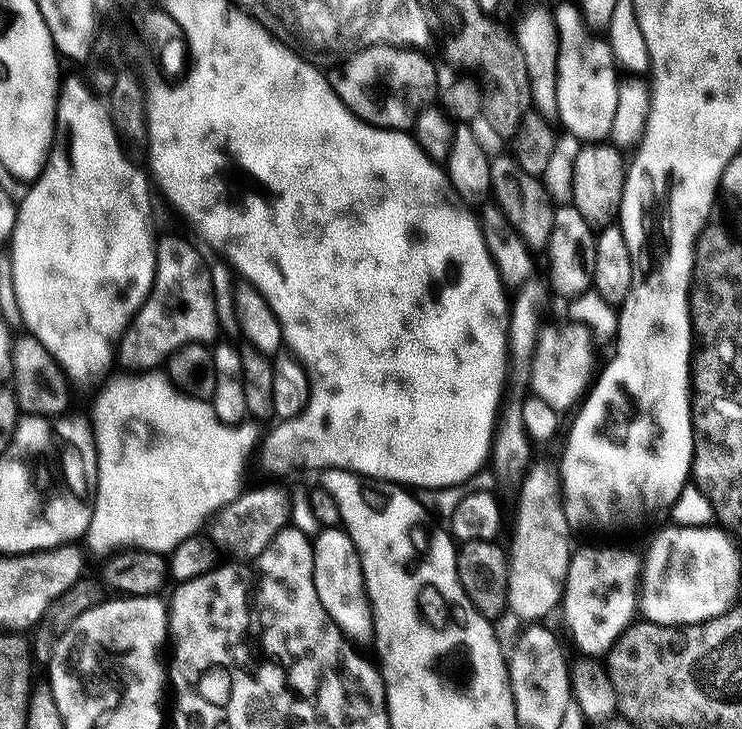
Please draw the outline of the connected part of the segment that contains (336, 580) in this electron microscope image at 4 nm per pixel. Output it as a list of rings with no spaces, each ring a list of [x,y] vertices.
[[[343,527],[325,528],[312,540],[314,554],[314,586],[318,590],[318,602],[326,610],[326,614],[337,624],[353,645],[371,645],[372,607],[366,594],[364,575],[360,559],[356,553],[354,542],[348,537]]]

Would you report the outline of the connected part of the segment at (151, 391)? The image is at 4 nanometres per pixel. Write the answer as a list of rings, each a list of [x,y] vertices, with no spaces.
[[[153,370],[151,372],[134,372],[131,374],[120,374],[124,376],[116,376],[113,375],[111,379],[107,381],[108,386],[101,392],[100,397],[96,400],[96,406],[92,410],[92,416],[90,415],[90,427],[92,430],[93,436],[96,437],[96,494],[92,498],[92,517],[90,518],[90,526],[87,531],[84,532],[82,536],[83,543],[88,543],[87,551],[91,553],[93,552],[96,556],[108,556],[111,552],[116,552],[116,554],[123,553],[126,548],[141,548],[142,550],[150,550],[151,552],[163,552],[165,554],[170,554],[173,550],[178,547],[182,542],[186,542],[186,538],[190,538],[191,536],[197,535],[201,531],[200,528],[209,523],[210,518],[215,517],[216,513],[220,511],[220,509],[225,508],[232,500],[235,500],[240,492],[240,472],[244,468],[244,462],[247,460],[248,455],[253,455],[254,449],[258,444],[258,436],[256,440],[256,428],[257,425],[252,422],[245,422],[243,424],[222,424],[216,415],[214,414],[214,410],[212,409],[211,403],[208,400],[199,400],[198,398],[194,398],[193,396],[188,396],[184,392],[181,392],[180,389],[175,388],[172,385],[171,380],[168,379],[167,375],[163,371]]]

